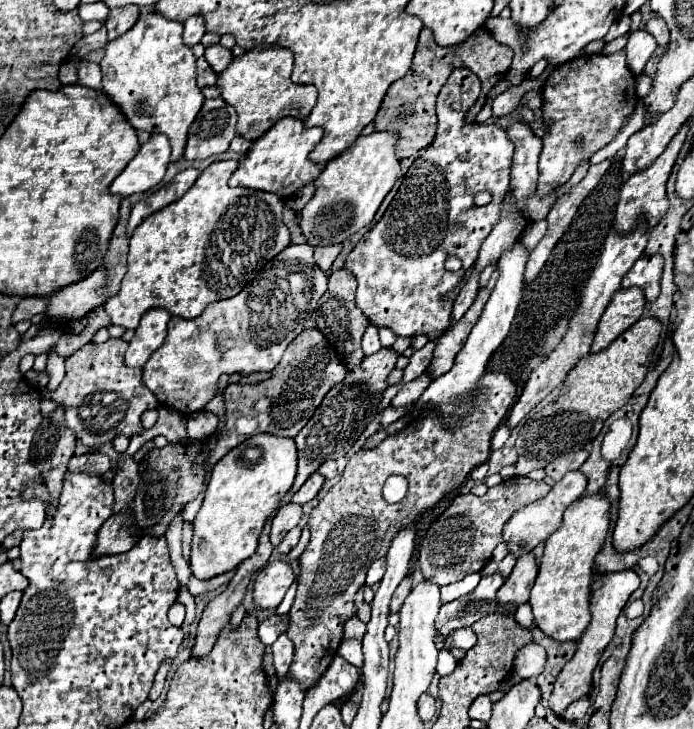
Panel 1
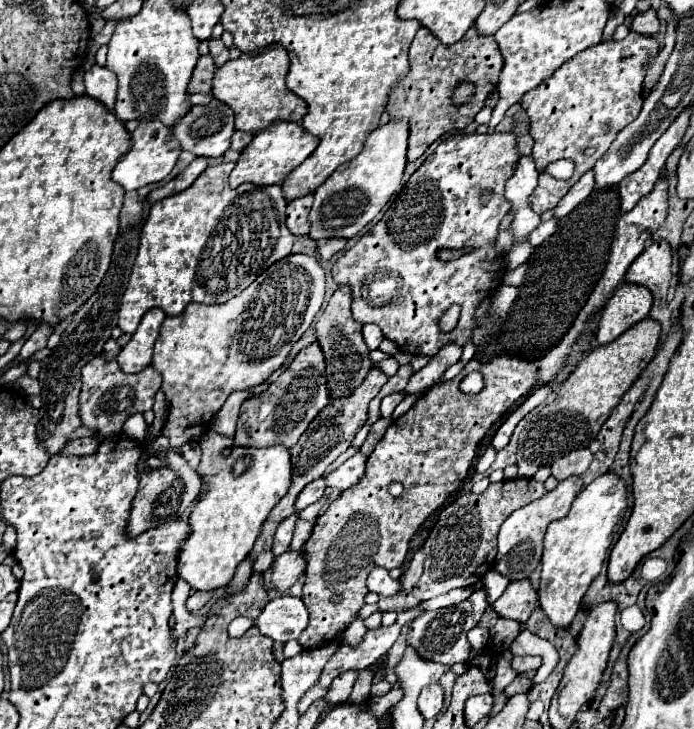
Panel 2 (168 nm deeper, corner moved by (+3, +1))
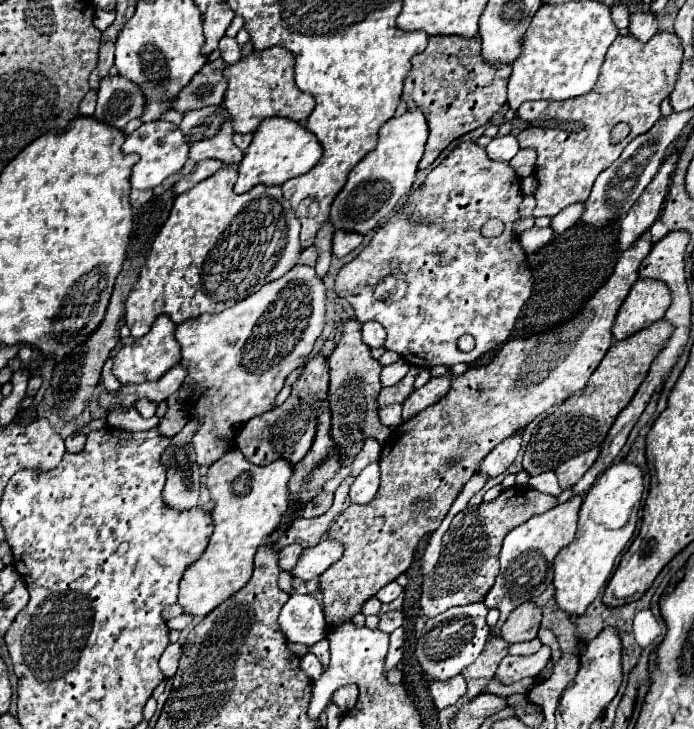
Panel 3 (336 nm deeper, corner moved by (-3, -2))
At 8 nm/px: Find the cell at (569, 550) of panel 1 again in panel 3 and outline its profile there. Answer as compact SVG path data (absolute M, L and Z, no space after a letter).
M618 461L610 465L586 493L580 509L576 537L556 555L554 561L554 587L560 609L572 615L580 615L596 599L598 591L604 587L612 573L616 557L634 535L642 493L642 469L628 461Z

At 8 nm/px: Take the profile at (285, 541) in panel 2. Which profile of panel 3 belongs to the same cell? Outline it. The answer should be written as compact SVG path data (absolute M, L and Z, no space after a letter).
M288 545L288 547L284 547L280 551L280 569L290 573L294 569L294 565L298 563L300 553L302 553L302 547L300 545Z

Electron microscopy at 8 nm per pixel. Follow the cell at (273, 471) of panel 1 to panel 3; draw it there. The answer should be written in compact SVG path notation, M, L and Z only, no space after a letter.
M238 449L226 453L216 465L208 469L208 491L216 501L212 511L214 535L196 565L192 565L182 581L178 605L186 615L206 617L214 607L224 603L236 591L240 591L254 569L254 553L264 537L270 537L280 517L288 509L288 479L292 477L292 465L288 461L274 461L272 465L252 465Z

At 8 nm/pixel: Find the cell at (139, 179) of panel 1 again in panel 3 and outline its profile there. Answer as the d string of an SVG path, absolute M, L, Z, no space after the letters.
M168 121L142 123L140 129L136 129L132 135L126 137L122 151L140 155L140 161L134 165L132 177L130 177L132 189L152 189L160 185L166 177L170 177L172 173L178 173L184 161L188 159L188 145L184 141L184 135L180 133L178 125L168 123Z

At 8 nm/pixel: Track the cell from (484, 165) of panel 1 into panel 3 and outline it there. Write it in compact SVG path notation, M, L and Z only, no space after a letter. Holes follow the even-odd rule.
M462 141L456 149L452 149L452 153L450 153L436 169L432 169L432 171L428 173L428 177L424 179L424 183L408 197L408 201L398 209L398 213L394 213L380 229L376 229L372 241L362 249L362 253L360 253L354 261L350 261L348 265L344 265L344 267L340 269L340 273L338 273L338 277L336 277L336 293L352 305L352 309L354 309L354 313L356 313L356 319L358 319L360 323L378 321L378 323L386 329L384 349L400 353L406 363L416 365L416 367L422 365L422 369L430 369L430 367L434 367L434 365L452 367L452 365L456 365L456 363L472 363L472 361L476 361L482 353L492 351L494 347L502 345L502 343L510 337L510 333L512 333L512 329L514 329L514 323L516 323L516 319L518 319L518 315L520 315L524 303L528 301L528 297L530 297L530 293L532 293L532 273L530 273L530 267L526 265L526 263L528 263L528 261L526 261L526 253L524 253L524 249L522 249L522 245L520 245L520 241L518 241L518 237L516 237L516 233L514 233L514 221L520 219L520 215L518 215L520 203L522 203L520 179L518 179L518 175L514 173L514 169L510 167L510 163L492 161L492 159L488 159L484 147L478 147L478 145L472 143L472 141ZM492 217L504 221L506 229L504 229L504 233L502 233L500 237L496 237L496 239L486 239L486 237L482 237L480 229L482 229L482 225L484 225L488 219L492 219ZM464 333L470 333L470 335L476 339L476 347L474 347L470 353L462 353L462 351L458 351L458 347L456 347L458 337L464 335Z

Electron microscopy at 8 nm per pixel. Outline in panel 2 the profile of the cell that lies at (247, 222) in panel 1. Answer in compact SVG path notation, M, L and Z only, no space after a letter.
M224 162L218 166L208 166L194 184L176 196L164 198L150 208L150 216L140 232L138 256L132 266L128 288L122 296L118 310L118 328L122 332L134 332L140 318L150 308L162 308L168 316L178 316L192 302L204 304L224 304L226 300L240 294L262 270L272 262L282 260L292 252L294 234L286 228L286 200L280 186L256 186L242 184L238 188L228 186L228 174L234 162Z

